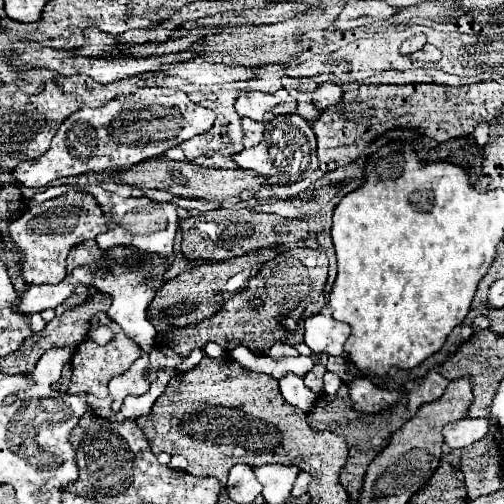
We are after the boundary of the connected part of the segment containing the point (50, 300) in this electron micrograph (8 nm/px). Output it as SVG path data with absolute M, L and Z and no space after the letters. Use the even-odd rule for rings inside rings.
M63 280L59 284L40 284L27 286L19 306L23 306L23 314L31 316L43 312L47 308L55 308L63 302Z

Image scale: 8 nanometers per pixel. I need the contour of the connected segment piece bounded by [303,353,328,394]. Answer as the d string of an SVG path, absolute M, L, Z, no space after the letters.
M322 354L320 357L320 361L305 374L305 386L309 388L309 390L313 390L315 394L321 394L323 392L323 374L327 371L327 354Z

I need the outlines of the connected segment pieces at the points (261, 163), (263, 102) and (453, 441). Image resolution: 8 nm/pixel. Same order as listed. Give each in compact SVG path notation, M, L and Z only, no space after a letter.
M281 114L275 116L271 122L267 122L263 140L257 146L233 154L231 160L241 170L253 170L263 178L267 178L271 184L291 184L309 178L319 168L315 148L317 148L317 140L311 130L311 124L303 120L299 114Z
M245 90L245 92L239 92L239 96L235 100L235 110L239 116L247 116L247 118L265 122L267 118L263 114L273 110L273 106L277 106L277 104L279 104L279 98L275 94Z
M463 418L455 424L449 424L447 428L443 428L443 436L445 436L445 444L455 450L455 448L467 448L473 442L485 438L485 434L489 432L489 420L485 418Z

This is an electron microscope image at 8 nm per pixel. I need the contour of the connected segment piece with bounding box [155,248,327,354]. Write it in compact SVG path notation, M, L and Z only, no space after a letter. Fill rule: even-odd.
M289 248L287 252L277 254L271 262L249 278L245 290L233 296L215 316L205 318L193 326L173 328L173 326L157 326L155 344L167 346L177 354L189 354L191 348L203 348L209 340L217 342L223 350L233 350L243 344L251 352L267 354L267 350L275 342L283 342L289 346L303 342L303 322L305 318L319 314L325 306L325 282L327 282L327 256L321 250L311 248ZM259 294L263 298L263 310L253 312L247 302Z

